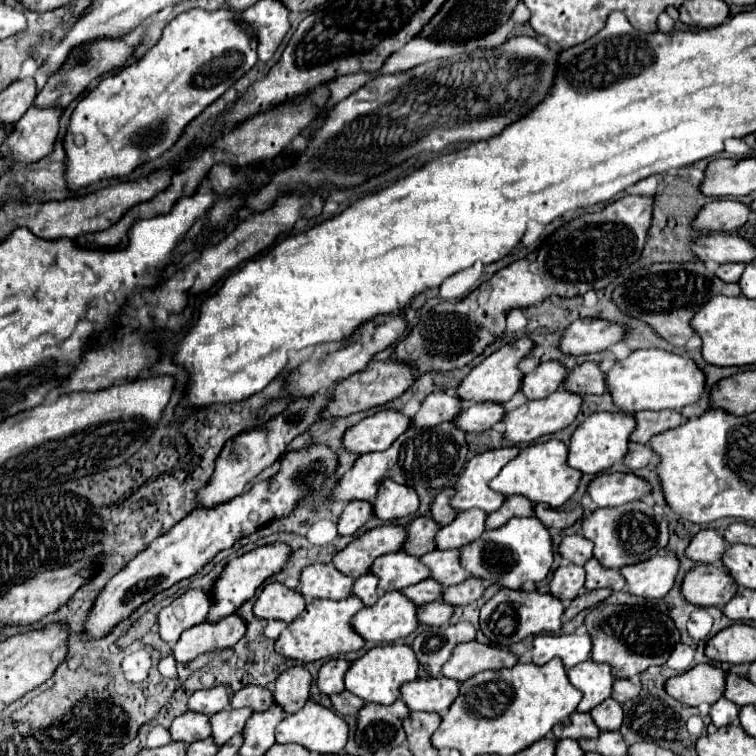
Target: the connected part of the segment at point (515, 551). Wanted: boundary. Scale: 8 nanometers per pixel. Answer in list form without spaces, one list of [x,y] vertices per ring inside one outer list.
[[[515,518],[499,530],[487,530],[479,540],[461,548],[461,564],[477,578],[495,580],[503,588],[521,588],[523,582],[541,582],[553,564],[553,538],[541,520]]]

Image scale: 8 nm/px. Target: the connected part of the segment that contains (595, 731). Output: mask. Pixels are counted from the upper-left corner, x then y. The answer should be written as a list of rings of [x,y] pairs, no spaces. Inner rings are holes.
[[[575,712],[571,716],[571,724],[569,726],[555,726],[553,728],[553,734],[555,734],[557,740],[561,740],[561,738],[573,738],[573,740],[579,740],[579,738],[595,738],[595,736],[599,736],[599,728],[591,720],[589,714]]]

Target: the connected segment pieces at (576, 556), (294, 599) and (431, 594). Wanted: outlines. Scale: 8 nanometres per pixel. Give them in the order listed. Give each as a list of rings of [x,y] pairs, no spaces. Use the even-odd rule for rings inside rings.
[[[581,534],[565,536],[563,542],[561,542],[561,546],[559,546],[559,552],[561,552],[561,556],[565,560],[583,566],[593,556],[593,544],[591,544],[591,540],[587,540]]]
[[[271,582],[259,594],[259,598],[253,606],[253,612],[261,620],[275,618],[275,620],[291,622],[305,606],[307,606],[307,602],[299,596],[299,592],[287,588],[285,584]]]
[[[427,578],[415,586],[409,586],[409,588],[403,588],[403,594],[409,596],[411,600],[415,600],[417,606],[421,604],[427,604],[427,602],[435,602],[435,600],[441,600],[443,596],[443,584],[435,584],[435,580]]]

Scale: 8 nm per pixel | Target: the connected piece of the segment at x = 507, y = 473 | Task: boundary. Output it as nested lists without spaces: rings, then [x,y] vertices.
[[[547,440],[547,442],[537,442],[531,444],[527,448],[523,448],[519,452],[517,458],[513,458],[491,482],[489,486],[501,494],[513,496],[513,494],[521,494],[527,496],[531,502],[539,504],[545,502],[553,508],[561,508],[579,488],[581,482],[581,472],[573,470],[571,466],[567,466],[567,444],[563,444],[561,440]]]

